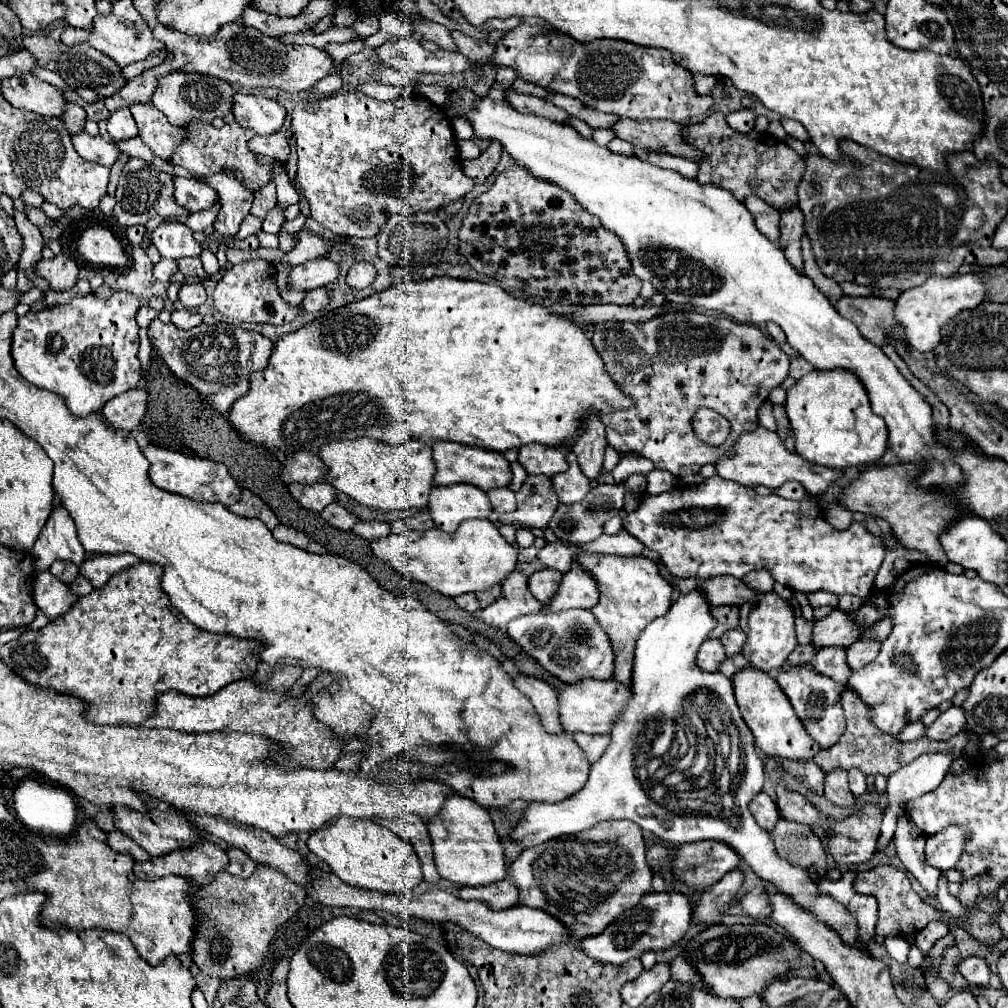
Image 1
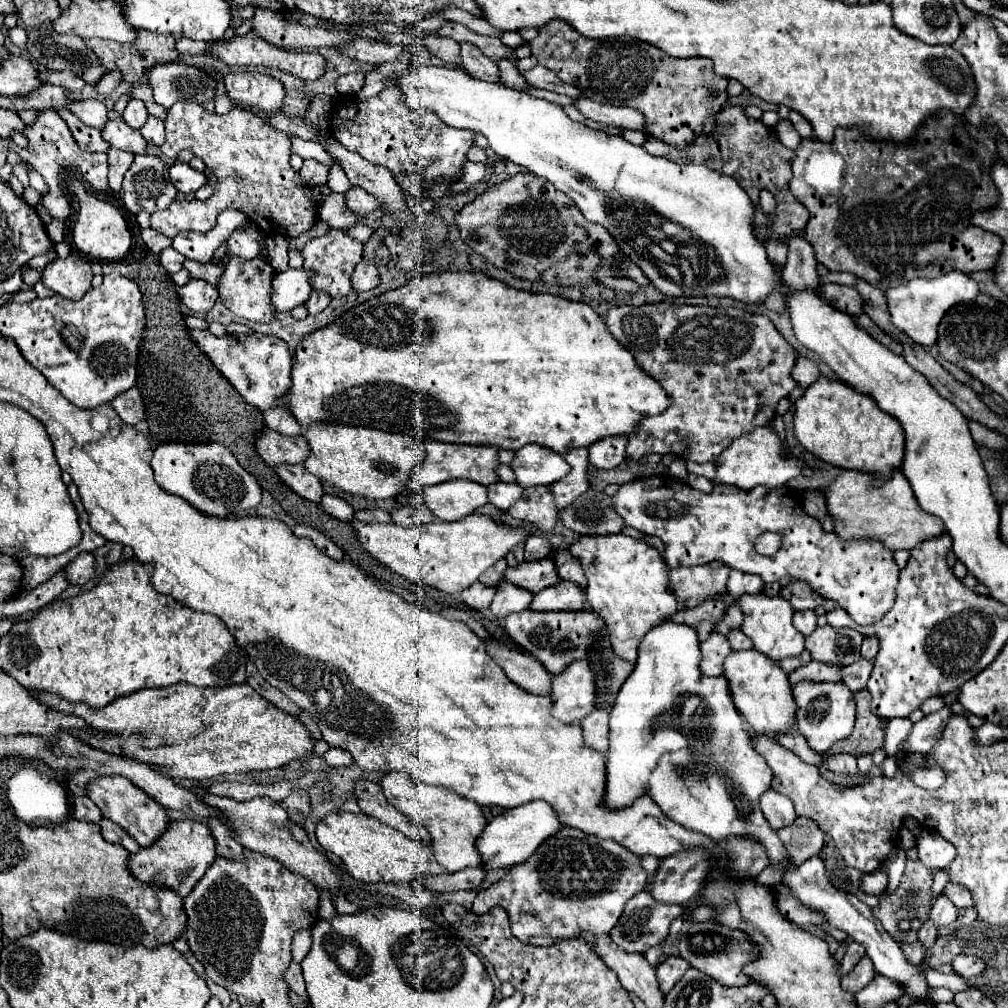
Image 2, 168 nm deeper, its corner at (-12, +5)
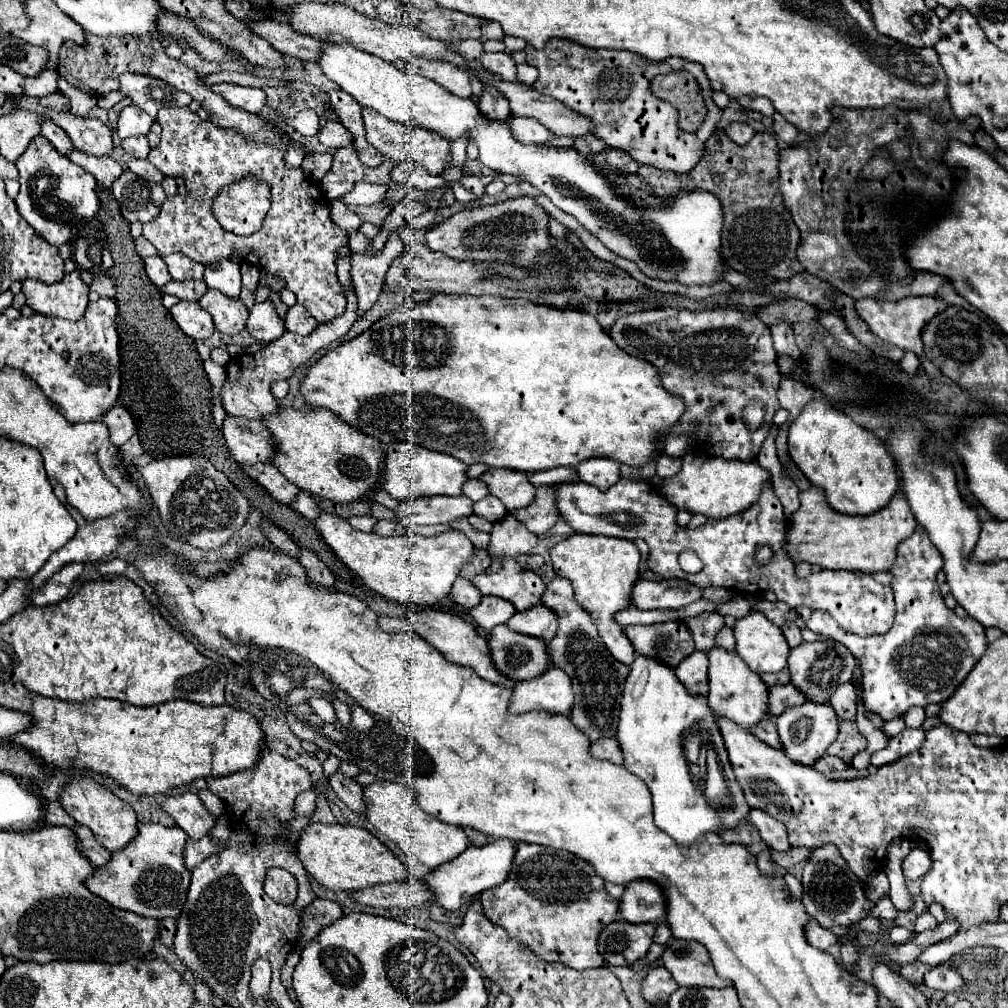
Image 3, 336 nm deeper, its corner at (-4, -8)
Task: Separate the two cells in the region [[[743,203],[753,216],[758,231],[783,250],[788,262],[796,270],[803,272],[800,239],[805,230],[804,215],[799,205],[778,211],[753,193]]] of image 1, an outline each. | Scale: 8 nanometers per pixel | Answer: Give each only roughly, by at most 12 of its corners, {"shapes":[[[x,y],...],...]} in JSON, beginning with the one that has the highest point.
{"shapes":[[[747,196],[743,203],[758,231],[777,245],[781,211],[764,199]],[[799,205],[781,211],[777,246],[803,272],[801,236],[804,215]]]}

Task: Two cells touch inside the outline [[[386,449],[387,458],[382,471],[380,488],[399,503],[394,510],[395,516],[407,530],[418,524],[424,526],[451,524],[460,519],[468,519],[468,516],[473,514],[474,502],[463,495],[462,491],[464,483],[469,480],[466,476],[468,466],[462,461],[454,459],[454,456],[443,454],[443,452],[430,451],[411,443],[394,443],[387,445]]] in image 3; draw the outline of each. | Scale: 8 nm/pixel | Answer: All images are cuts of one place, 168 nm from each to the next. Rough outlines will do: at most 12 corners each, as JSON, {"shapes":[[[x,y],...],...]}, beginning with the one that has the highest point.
{"shapes":[[[411,443],[386,446],[380,488],[404,502],[462,496],[468,466]],[[462,496],[399,502],[407,530],[468,519],[474,502]]]}

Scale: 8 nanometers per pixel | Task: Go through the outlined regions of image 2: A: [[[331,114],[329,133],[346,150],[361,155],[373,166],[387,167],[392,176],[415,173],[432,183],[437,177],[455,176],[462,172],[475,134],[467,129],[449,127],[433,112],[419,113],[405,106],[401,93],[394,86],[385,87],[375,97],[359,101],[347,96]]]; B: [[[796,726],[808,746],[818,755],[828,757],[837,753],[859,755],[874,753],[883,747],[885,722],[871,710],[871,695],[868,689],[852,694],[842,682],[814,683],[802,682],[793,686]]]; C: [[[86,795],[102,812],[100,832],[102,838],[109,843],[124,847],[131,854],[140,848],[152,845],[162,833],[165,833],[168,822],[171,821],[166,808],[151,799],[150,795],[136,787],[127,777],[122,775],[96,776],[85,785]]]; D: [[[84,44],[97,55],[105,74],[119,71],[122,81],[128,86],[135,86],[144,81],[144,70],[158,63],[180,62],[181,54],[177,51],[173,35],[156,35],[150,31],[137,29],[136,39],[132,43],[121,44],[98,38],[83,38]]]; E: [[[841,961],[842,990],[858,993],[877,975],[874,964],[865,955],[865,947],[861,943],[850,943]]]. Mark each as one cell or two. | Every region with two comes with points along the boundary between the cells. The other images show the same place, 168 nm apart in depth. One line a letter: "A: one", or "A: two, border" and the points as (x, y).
A: one
B: two, border (853, 694), (852, 698), (855, 707), (853, 728), (847, 736), (836, 742), (824, 756)
C: two, border (103, 818), (106, 817), (115, 822), (141, 847)
D: one
E: two, border (864, 953), (853, 966), (841, 976)

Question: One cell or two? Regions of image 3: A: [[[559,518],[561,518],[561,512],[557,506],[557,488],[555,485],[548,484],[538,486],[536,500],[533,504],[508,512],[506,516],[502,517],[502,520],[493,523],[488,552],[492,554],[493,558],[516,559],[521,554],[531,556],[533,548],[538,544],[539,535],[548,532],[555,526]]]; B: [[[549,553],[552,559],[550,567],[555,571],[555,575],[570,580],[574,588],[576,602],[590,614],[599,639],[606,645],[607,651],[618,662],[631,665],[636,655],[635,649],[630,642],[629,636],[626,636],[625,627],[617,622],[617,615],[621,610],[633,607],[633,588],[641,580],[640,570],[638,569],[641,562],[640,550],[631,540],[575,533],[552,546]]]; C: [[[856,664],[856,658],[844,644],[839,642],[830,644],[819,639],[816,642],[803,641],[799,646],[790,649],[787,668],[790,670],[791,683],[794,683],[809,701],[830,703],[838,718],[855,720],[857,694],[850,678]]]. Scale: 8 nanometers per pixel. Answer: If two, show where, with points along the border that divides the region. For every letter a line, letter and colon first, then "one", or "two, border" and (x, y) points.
A: two, border (510, 512), (531, 531), (539, 534)
B: one
C: two, border (849, 681), (842, 682), (831, 693), (828, 699), (829, 702)

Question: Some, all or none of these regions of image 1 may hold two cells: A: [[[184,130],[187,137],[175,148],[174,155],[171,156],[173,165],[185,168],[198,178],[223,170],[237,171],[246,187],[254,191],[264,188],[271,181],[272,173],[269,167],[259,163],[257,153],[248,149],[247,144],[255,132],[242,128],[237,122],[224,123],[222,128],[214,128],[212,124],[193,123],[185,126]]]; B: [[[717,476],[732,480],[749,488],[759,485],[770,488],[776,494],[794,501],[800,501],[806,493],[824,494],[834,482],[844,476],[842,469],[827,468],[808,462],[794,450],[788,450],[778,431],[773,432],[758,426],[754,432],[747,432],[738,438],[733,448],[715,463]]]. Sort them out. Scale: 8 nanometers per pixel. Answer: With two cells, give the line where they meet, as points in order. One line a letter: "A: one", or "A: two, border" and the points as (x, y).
A: one
B: two, border (773, 491), (782, 483), (788, 480), (795, 480), (806, 492)

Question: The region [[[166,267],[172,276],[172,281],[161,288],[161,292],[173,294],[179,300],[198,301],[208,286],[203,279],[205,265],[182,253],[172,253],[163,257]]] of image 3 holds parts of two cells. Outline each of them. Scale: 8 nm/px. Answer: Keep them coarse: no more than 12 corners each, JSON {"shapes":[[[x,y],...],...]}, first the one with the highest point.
{"shapes":[[[182,253],[163,257],[173,280],[203,279],[205,265]],[[204,279],[168,281],[161,292],[198,301],[208,291]]]}

